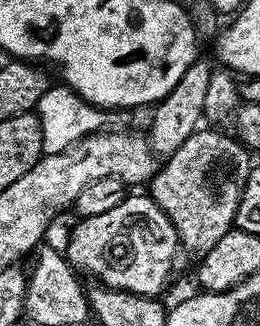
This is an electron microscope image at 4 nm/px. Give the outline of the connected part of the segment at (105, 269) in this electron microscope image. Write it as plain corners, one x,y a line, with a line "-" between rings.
148,194
126,195
111,210
80,219
69,236
69,245
63,248
65,259
74,270
94,276
97,279
94,281
104,287
156,297
160,297
169,284
177,252
179,241
175,226

